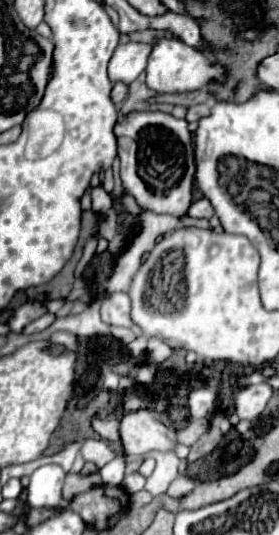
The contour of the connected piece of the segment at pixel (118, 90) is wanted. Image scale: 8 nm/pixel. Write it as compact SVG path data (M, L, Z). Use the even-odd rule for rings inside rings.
M116 82L114 86L112 86L112 92L110 92L110 98L112 98L112 102L120 108L120 104L122 104L122 100L126 98L126 92L128 92L128 86L126 84L122 84L122 82Z

